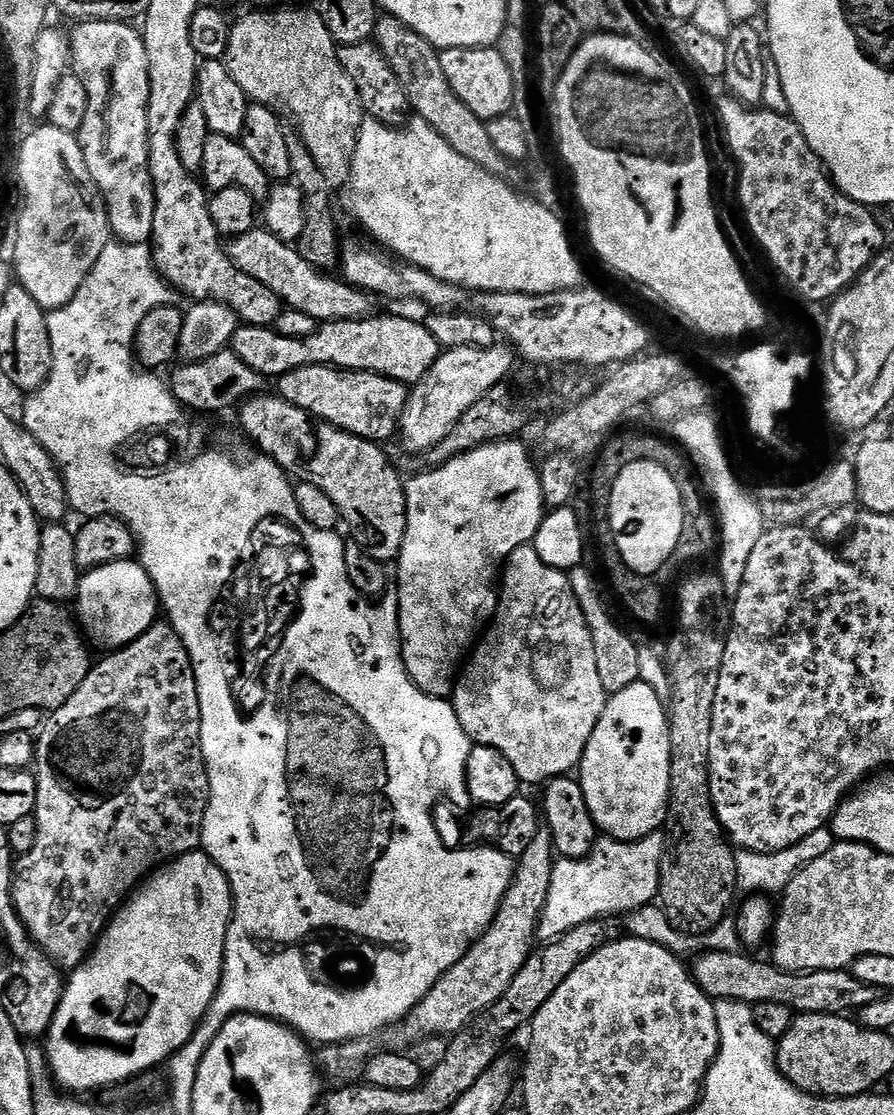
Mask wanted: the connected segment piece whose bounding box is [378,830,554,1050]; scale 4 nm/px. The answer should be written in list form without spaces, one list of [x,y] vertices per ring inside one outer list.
[[[540,830],[515,861],[512,881],[502,902],[496,907],[496,917],[490,926],[474,941],[468,953],[457,964],[450,966],[450,970],[446,970],[438,982],[434,982],[432,989],[418,1006],[414,1006],[414,1010],[410,1010],[399,1024],[393,1024],[379,1033],[381,1049],[408,1050],[411,1044],[428,1040],[431,1036],[450,1038],[462,1031],[473,1018],[497,1004],[533,949],[532,938],[537,937],[540,912],[550,889],[553,863],[552,836],[547,830]]]

